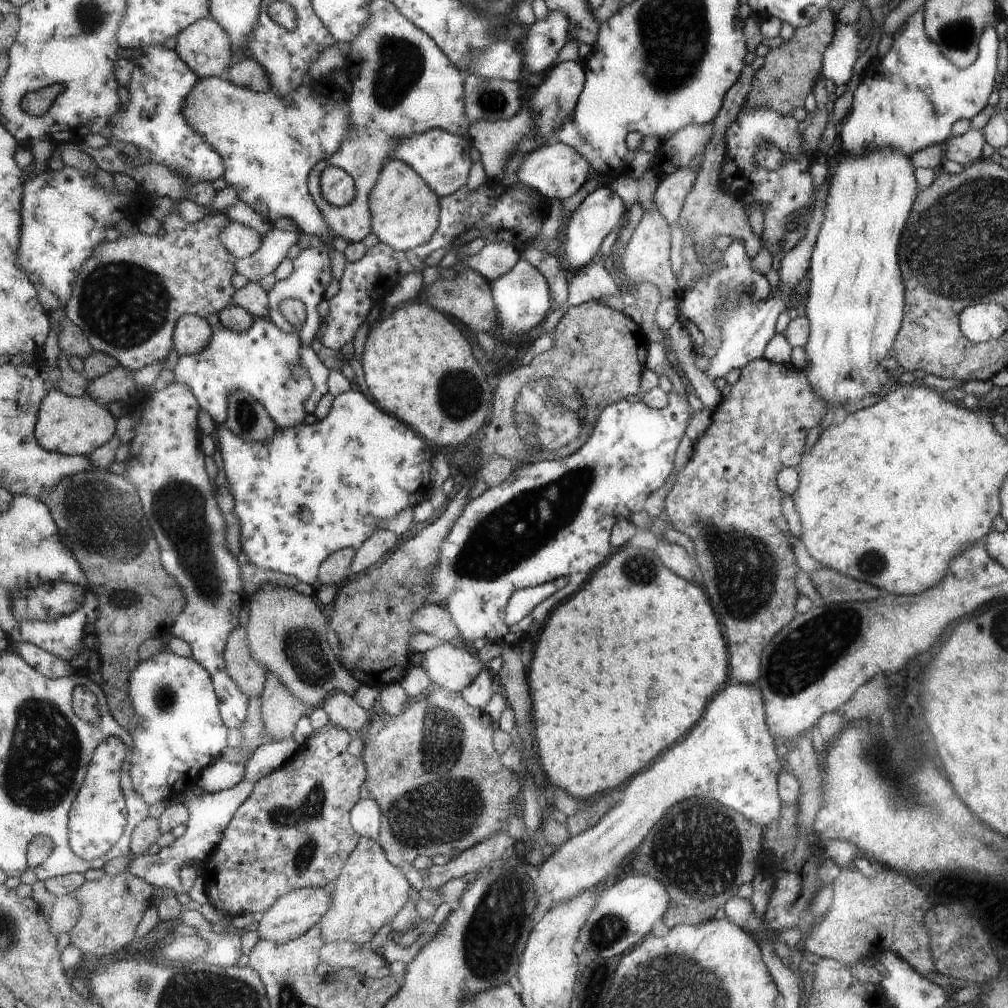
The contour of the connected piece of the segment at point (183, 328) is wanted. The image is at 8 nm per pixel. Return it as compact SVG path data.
M183 315L174 330L174 348L180 355L196 355L205 350L214 332L206 319L197 315Z

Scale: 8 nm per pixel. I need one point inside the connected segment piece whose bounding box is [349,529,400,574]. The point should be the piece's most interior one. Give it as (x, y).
(381, 542)

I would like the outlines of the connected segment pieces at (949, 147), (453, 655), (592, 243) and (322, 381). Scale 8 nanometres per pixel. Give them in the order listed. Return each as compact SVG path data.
M970 128L962 135L949 137L941 147L946 160L953 160L953 162L966 167L977 159L981 159L983 143L982 131Z
M445 642L425 652L421 667L429 673L434 685L461 693L482 673L486 664L465 648Z
M603 184L592 193L589 193L572 213L567 225L563 248L569 266L580 270L596 260L597 257L600 257L599 250L601 250L605 238L613 230L617 230L617 226L621 224L621 220L623 220L623 216L627 214L627 211L628 208L626 203L623 202L622 195L607 186L607 184Z
M302 345L300 350L301 365L306 368L310 379L314 382L314 391L305 403L306 411L309 414L315 412L317 404L321 402L321 398L325 394L331 393L328 387L328 378L330 377L330 370L323 364L318 354L311 347Z

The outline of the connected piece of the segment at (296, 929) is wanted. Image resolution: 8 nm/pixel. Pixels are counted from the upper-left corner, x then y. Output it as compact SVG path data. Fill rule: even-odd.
M331 886L299 889L282 896L267 912L263 913L257 928L259 939L283 944L303 936L319 925L322 918L331 910L333 897Z

